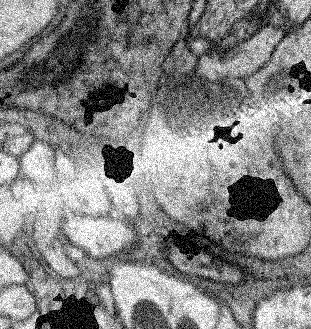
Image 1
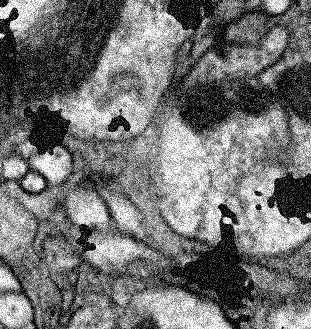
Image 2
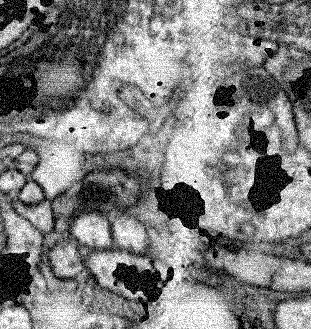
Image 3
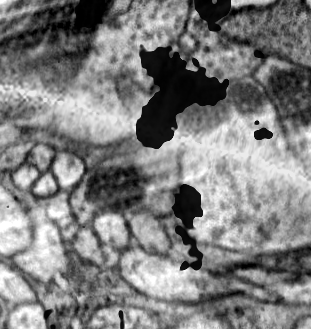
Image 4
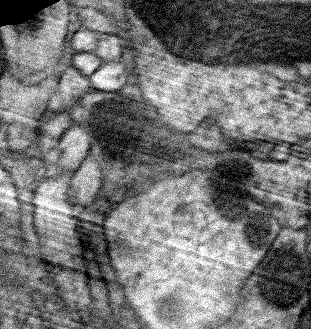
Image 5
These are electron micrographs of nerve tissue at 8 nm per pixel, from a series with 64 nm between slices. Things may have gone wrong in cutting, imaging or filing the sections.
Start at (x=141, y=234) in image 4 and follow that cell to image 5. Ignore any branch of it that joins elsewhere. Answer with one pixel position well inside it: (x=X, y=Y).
(x=85, y=186)

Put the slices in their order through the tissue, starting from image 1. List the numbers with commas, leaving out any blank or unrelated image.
1, 2, 3, 4, 5

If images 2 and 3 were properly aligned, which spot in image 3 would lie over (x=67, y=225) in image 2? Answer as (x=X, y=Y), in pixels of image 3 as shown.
(x=65, y=236)

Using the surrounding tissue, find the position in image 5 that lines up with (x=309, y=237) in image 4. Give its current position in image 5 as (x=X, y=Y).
(x=155, y=322)

